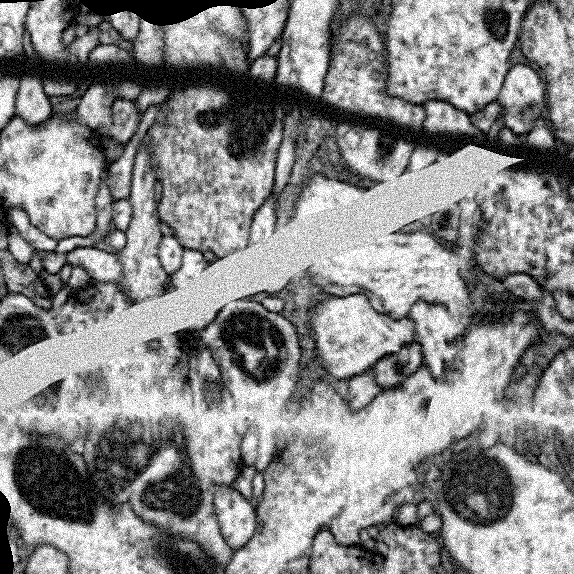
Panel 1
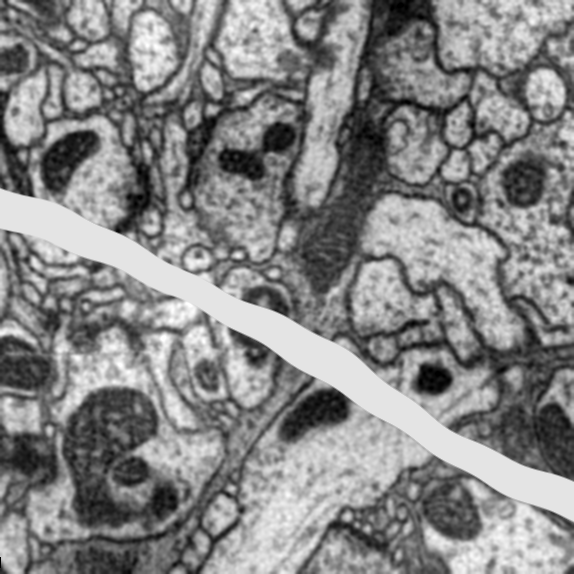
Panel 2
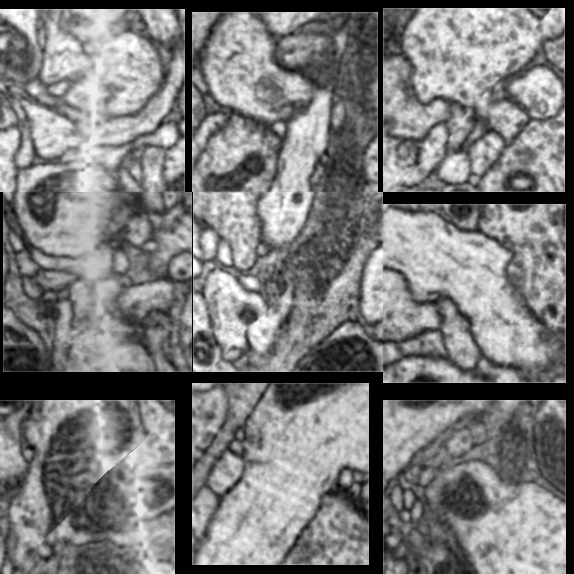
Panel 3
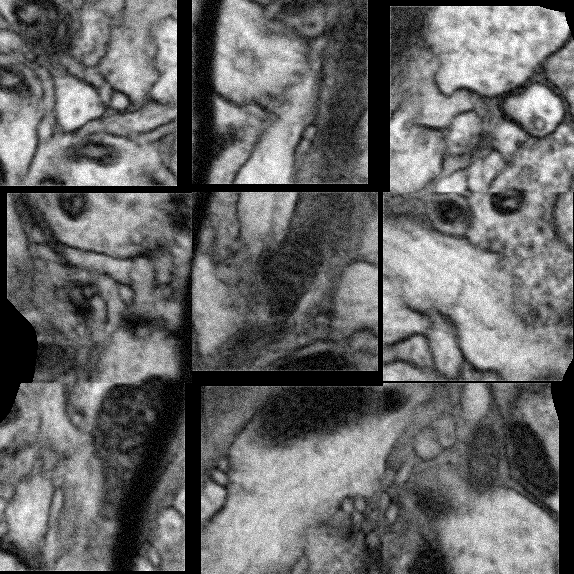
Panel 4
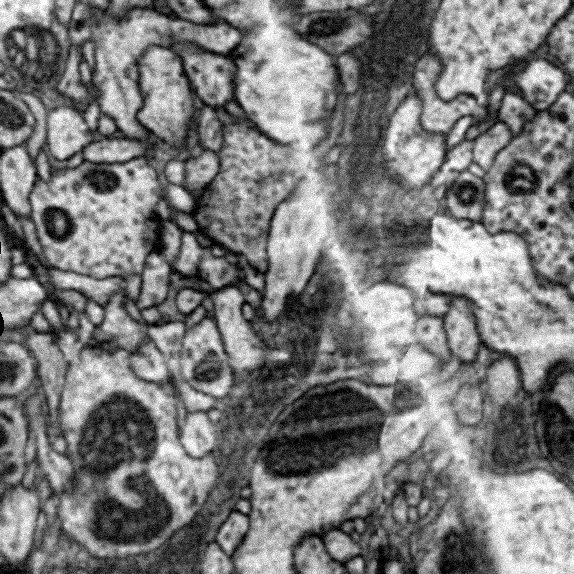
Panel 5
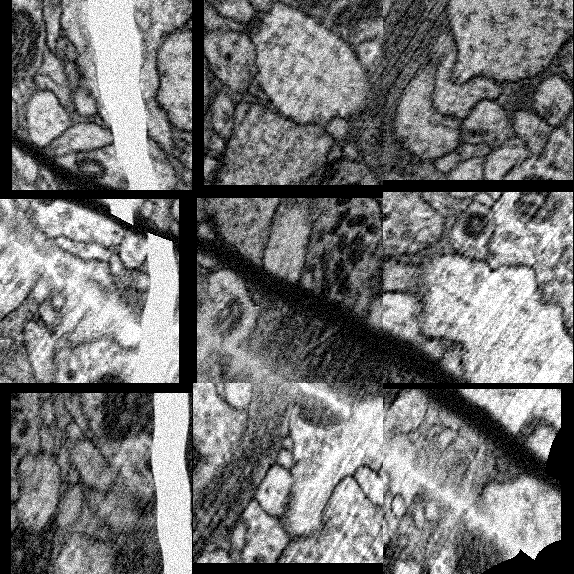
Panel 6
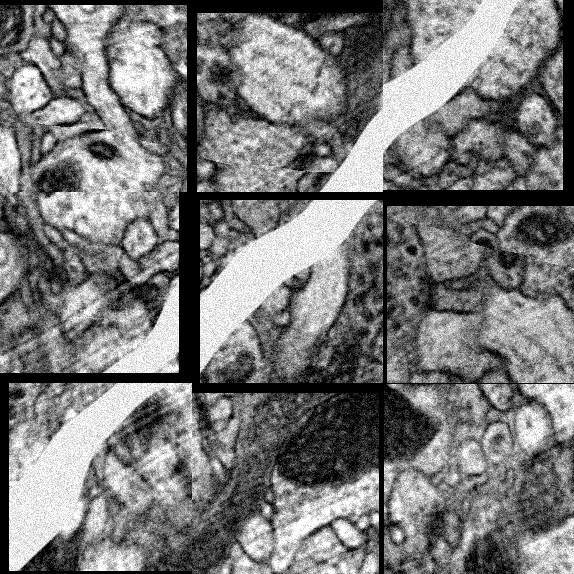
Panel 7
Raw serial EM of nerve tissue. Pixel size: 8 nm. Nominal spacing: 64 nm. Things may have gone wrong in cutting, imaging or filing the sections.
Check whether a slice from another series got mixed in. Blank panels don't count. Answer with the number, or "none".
none

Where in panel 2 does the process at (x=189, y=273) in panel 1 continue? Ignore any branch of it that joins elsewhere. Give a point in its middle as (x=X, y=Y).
(x=182, y=313)

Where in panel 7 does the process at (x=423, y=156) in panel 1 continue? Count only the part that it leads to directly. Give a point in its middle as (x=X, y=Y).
(x=477, y=210)

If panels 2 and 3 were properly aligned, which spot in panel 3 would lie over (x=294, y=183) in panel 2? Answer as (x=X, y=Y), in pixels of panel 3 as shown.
(x=277, y=192)

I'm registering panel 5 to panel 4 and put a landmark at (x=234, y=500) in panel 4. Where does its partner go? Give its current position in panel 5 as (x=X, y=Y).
(x=253, y=527)

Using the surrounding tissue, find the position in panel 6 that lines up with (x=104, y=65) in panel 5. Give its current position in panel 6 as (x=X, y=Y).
(x=80, y=47)

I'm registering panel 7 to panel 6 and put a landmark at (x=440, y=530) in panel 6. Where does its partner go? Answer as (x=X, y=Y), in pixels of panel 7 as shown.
(x=448, y=560)

